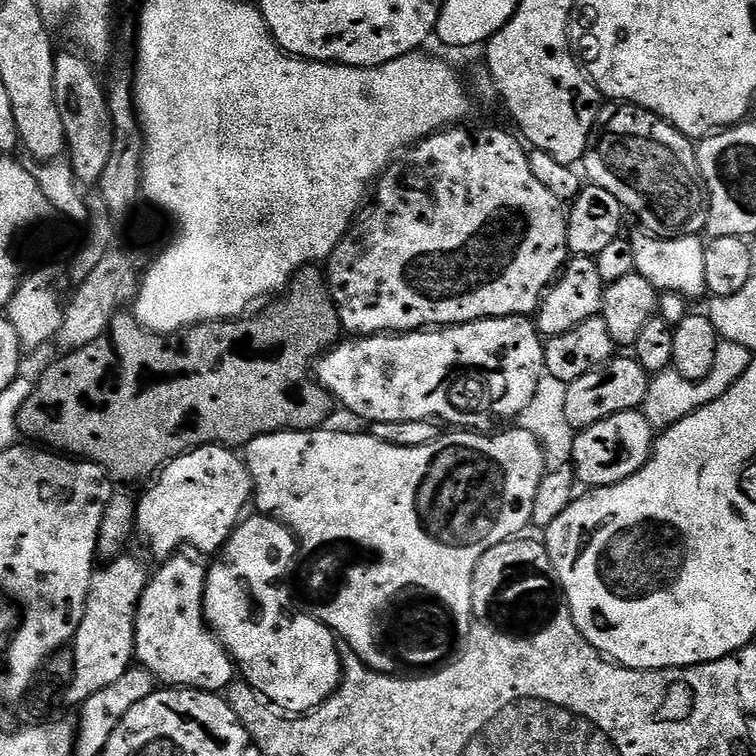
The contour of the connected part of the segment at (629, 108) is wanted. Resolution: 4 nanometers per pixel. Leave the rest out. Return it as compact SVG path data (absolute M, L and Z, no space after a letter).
M608 102L603 105L594 122L588 149L582 161L582 172L591 183L610 190L625 213L640 219L645 233L661 236L663 240L700 236L708 226L708 194L696 164L697 145L670 126L655 112L627 102Z

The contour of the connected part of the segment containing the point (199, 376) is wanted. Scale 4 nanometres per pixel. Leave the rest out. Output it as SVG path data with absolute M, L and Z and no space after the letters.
M308 264L300 268L292 277L287 288L282 294L277 295L271 301L268 312L260 312L257 316L245 315L243 318L230 320L210 320L207 324L193 324L192 327L183 329L175 334L161 334L150 332L137 322L135 315L116 314L110 321L108 330L96 341L82 349L74 349L72 352L61 355L40 376L40 381L35 381L30 398L22 406L22 410L16 419L16 426L21 437L29 436L29 441L39 442L49 449L60 454L67 454L72 458L91 460L93 464L104 470L109 480L120 484L132 484L135 480L144 480L147 476L155 477L163 469L165 464L176 460L179 456L185 456L196 448L204 448L207 444L219 444L233 450L243 449L250 441L259 436L274 434L275 432L310 432L320 430L332 416L334 401L328 395L326 389L314 375L314 365L324 353L336 347L342 340L342 329L338 310L334 306L334 298L328 289L328 278L323 267Z

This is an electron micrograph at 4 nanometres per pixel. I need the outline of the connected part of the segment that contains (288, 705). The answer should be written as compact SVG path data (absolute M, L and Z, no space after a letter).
M259 514L250 516L241 519L240 523L232 531L232 537L224 543L224 547L220 549L218 555L213 559L217 560L213 562L212 568L210 564L210 567L207 569L208 578L204 587L204 619L207 620L208 627L215 632L216 637L223 644L228 655L231 656L232 663L236 665L239 675L243 677L255 692L260 693L268 701L269 705L275 706L288 714L307 714L320 707L320 705L325 704L340 686L342 661L340 662L340 652L336 649L336 636L331 632L333 629L329 625L310 618L305 612L300 611L290 599L287 583L292 575L292 569L298 560L298 541L296 537L293 536L286 525L279 524L278 521L270 519L269 516Z

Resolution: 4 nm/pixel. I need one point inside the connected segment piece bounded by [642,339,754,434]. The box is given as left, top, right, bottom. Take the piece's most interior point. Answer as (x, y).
(669, 398)

